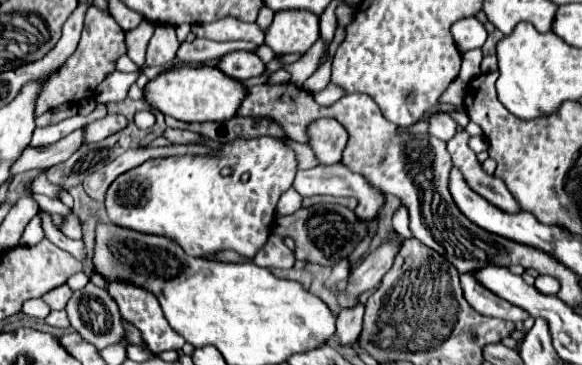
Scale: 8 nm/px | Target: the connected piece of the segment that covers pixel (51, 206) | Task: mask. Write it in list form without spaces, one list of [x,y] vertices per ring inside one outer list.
[[[32,194],[32,198],[38,202],[40,210],[44,212],[50,212],[50,214],[64,214],[64,216],[71,213],[71,209],[68,206],[64,206],[60,200],[52,200],[48,196],[42,196],[42,194]]]

